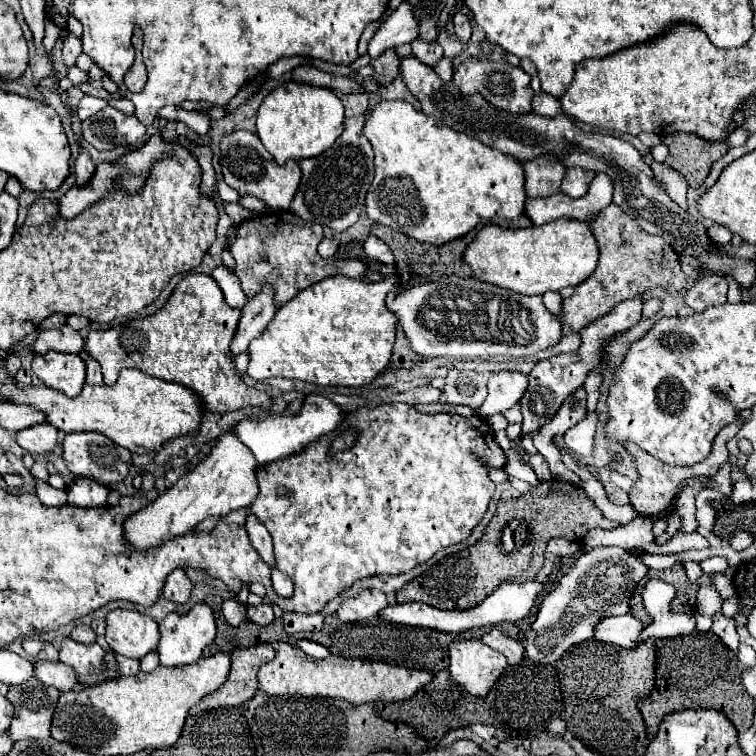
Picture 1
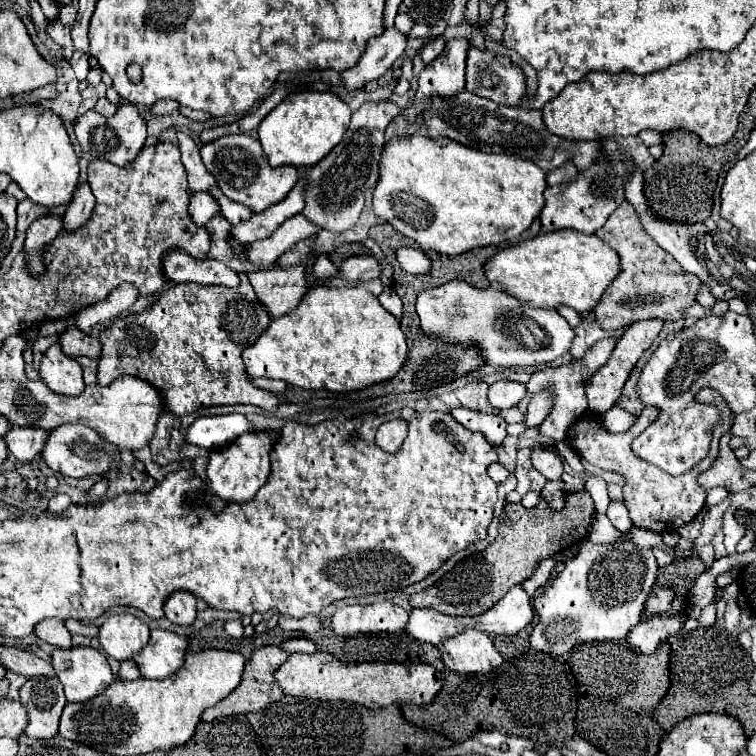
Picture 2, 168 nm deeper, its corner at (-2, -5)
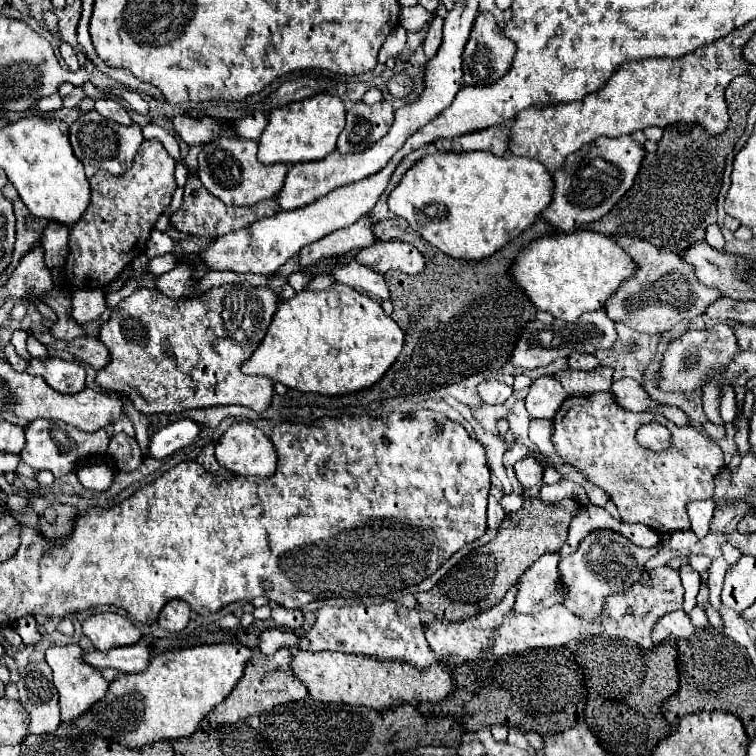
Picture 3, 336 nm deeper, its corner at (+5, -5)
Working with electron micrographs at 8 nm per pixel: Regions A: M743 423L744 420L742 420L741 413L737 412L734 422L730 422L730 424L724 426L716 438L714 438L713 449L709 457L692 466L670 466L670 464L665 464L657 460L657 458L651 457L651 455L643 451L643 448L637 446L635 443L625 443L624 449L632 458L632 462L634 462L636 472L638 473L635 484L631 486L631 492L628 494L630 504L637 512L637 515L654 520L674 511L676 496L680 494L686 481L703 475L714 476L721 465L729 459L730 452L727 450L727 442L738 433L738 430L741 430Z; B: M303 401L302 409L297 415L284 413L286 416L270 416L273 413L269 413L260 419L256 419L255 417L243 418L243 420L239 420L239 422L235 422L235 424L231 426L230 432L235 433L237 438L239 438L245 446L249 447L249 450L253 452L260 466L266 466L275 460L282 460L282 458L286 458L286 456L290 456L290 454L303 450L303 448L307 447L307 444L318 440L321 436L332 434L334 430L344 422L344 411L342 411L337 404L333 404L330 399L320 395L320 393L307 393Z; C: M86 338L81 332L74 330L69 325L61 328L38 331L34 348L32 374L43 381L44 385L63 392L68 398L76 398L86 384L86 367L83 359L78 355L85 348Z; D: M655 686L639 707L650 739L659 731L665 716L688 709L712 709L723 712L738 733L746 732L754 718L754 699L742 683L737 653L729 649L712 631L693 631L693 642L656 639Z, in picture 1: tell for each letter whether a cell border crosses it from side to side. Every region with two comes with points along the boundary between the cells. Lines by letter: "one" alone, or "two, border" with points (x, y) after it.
A: one
B: one
C: two, border (33, 355), (50, 350), (75, 353), (77, 355)
D: one

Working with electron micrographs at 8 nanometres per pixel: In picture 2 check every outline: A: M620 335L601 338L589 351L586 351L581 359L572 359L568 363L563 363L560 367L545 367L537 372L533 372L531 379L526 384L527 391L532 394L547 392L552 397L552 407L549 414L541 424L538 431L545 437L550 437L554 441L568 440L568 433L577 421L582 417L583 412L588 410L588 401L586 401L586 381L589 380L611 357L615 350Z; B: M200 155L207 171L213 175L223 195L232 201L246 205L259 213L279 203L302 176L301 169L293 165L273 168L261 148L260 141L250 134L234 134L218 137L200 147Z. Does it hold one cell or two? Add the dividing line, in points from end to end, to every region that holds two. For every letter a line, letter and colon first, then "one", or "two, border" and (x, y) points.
A: one
B: one

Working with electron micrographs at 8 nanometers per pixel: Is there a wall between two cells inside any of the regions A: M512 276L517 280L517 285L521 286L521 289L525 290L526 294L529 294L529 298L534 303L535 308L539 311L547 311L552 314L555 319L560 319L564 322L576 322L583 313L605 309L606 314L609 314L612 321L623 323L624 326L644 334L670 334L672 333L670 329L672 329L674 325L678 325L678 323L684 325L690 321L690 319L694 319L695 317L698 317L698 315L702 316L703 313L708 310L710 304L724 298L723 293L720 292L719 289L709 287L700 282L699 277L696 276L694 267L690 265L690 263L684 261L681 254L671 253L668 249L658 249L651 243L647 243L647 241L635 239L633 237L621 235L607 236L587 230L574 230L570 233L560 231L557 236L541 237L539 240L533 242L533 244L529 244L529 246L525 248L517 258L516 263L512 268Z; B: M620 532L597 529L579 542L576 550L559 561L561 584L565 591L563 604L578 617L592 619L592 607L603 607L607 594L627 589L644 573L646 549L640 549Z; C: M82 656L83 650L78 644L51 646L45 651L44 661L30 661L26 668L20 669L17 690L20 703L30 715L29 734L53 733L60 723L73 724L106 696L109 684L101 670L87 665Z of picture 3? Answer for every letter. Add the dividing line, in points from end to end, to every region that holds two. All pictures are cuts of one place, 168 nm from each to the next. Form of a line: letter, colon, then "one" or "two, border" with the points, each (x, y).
A: two, border (610, 238), (625, 250), (635, 262), (637, 269), (605, 303), (605, 308)
B: one
C: two, border (45, 659), (52, 671), (52, 681), (58, 695), (60, 719), (63, 722)

